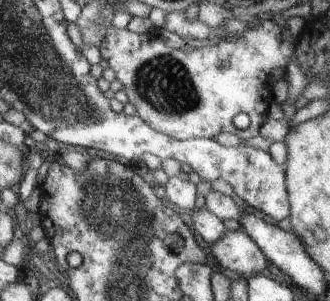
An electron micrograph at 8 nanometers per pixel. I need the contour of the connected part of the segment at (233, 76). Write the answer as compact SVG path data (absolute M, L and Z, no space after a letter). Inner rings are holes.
M301 17L289 18L285 29L279 27L277 23L273 21L260 21L255 23L253 27L245 29L242 33L237 34L237 39L225 39L225 41L209 41L206 44L190 44L187 42L186 47L173 48L167 47L161 39L158 39L155 33L131 33L129 29L116 29L110 26L107 34L105 35L105 41L101 43L100 53L103 58L107 59L109 67L111 67L115 73L116 78L124 85L124 91L128 95L128 101L131 102L136 109L136 115L141 117L143 121L146 121L153 129L177 138L178 140L188 140L191 138L214 138L223 132L229 132L239 136L242 140L247 140L250 137L257 137L260 134L260 127L265 123L268 118L269 105L273 103L273 92L269 78L275 69L285 69L287 63L291 61L293 57L293 51L298 43L298 38L304 31L305 19ZM239 113L247 113L250 117L250 125L246 130L239 130L233 126L233 117L239 115Z

